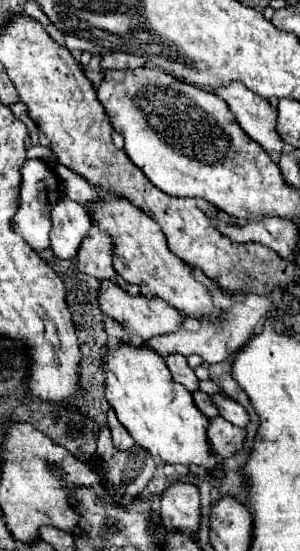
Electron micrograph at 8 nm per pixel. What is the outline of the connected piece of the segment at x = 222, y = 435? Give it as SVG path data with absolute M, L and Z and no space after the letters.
M214 418L210 420L210 428L208 428L208 440L212 444L214 454L220 460L226 460L230 456L234 456L236 452L240 452L242 444L246 438L246 430L238 428L234 424L230 424L224 418Z

